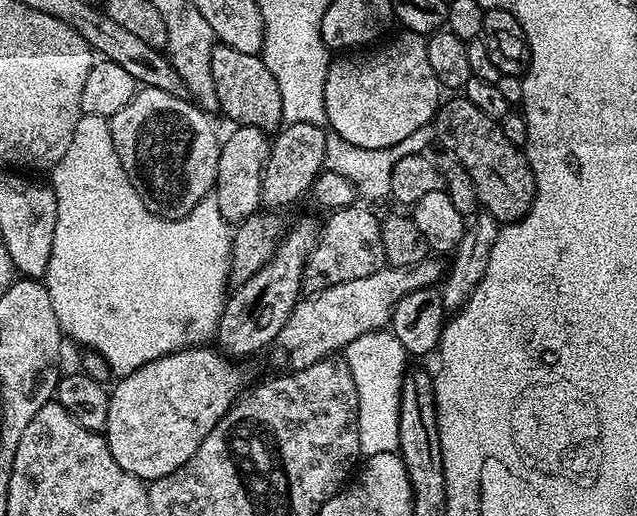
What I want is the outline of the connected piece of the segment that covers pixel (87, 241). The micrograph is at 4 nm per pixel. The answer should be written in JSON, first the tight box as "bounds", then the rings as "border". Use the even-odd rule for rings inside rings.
{"bounds":[44,113,232,375],"border":[[[83,113],[76,123],[76,131],[72,134],[72,143],[68,151],[64,151],[64,159],[52,170],[52,188],[58,200],[58,218],[56,219],[56,231],[52,239],[52,255],[48,259],[48,271],[44,278],[44,284],[48,295],[52,299],[52,311],[56,311],[56,319],[60,323],[63,334],[70,337],[78,345],[83,345],[83,350],[99,353],[106,360],[111,374],[125,375],[144,367],[144,363],[152,363],[169,353],[175,353],[181,349],[192,349],[205,346],[215,340],[218,332],[218,320],[222,314],[222,307],[228,296],[230,285],[230,239],[232,225],[220,215],[220,207],[213,196],[203,199],[186,217],[173,221],[157,217],[152,211],[144,207],[144,199],[132,187],[132,179],[124,171],[120,159],[114,150],[112,135],[110,134],[110,122],[100,115],[88,115]]]}

